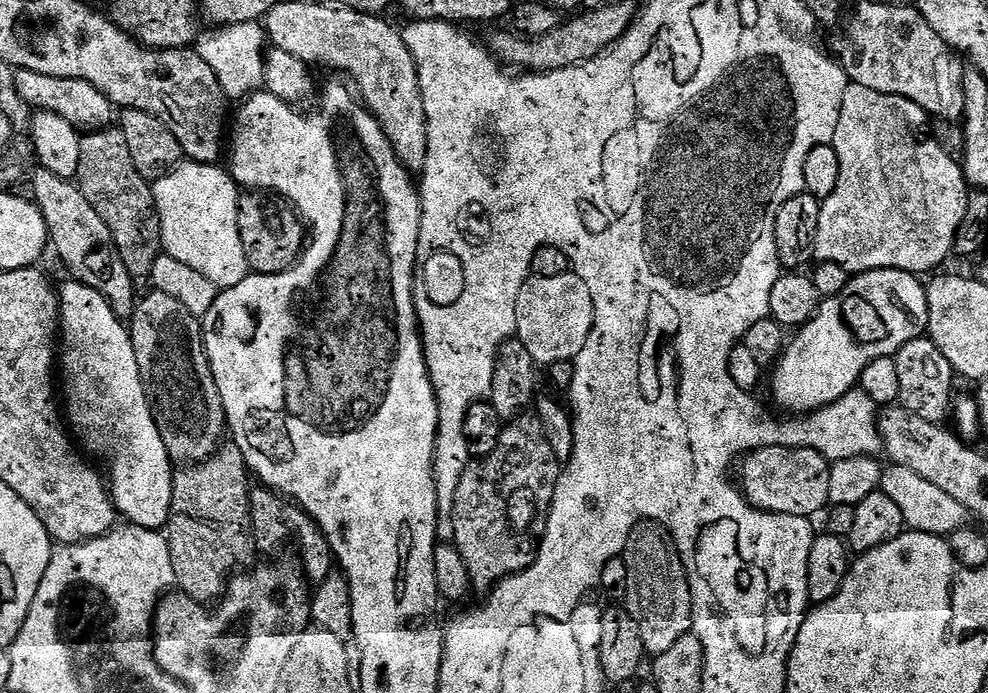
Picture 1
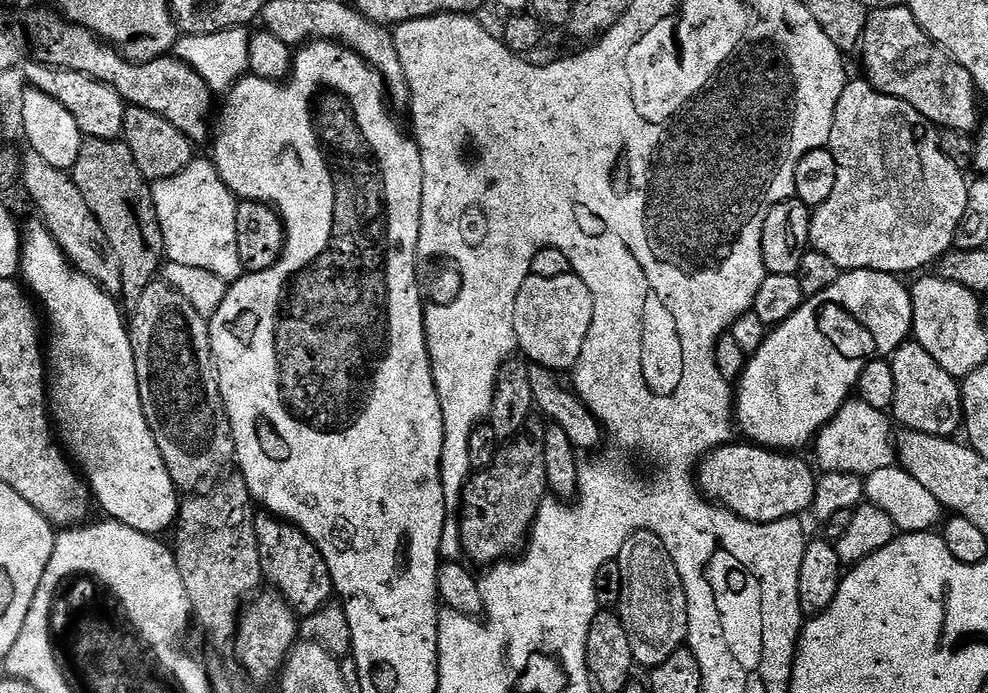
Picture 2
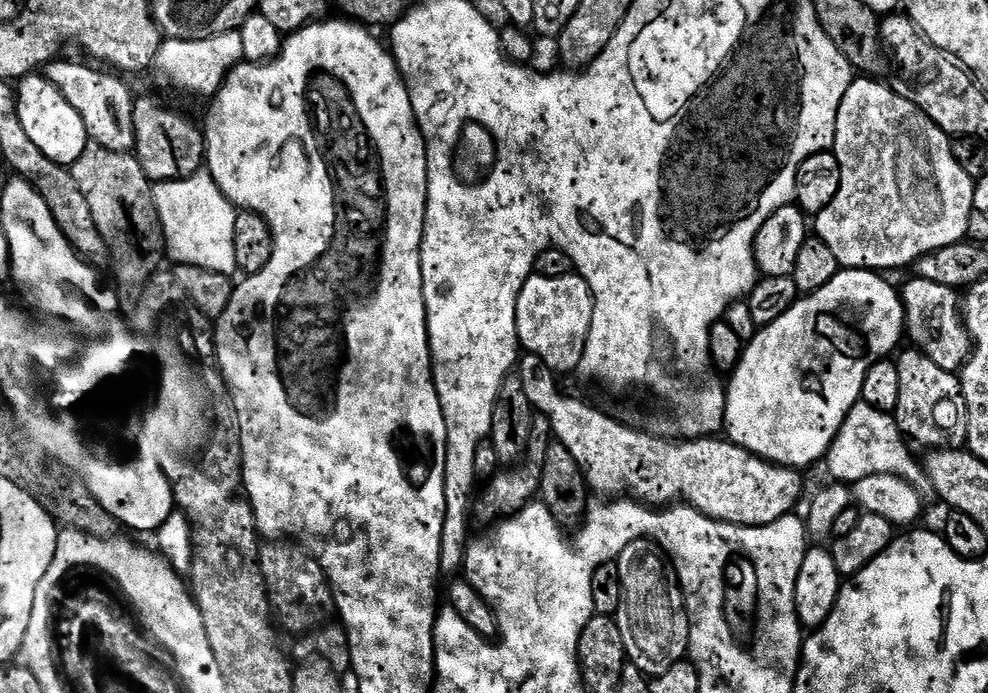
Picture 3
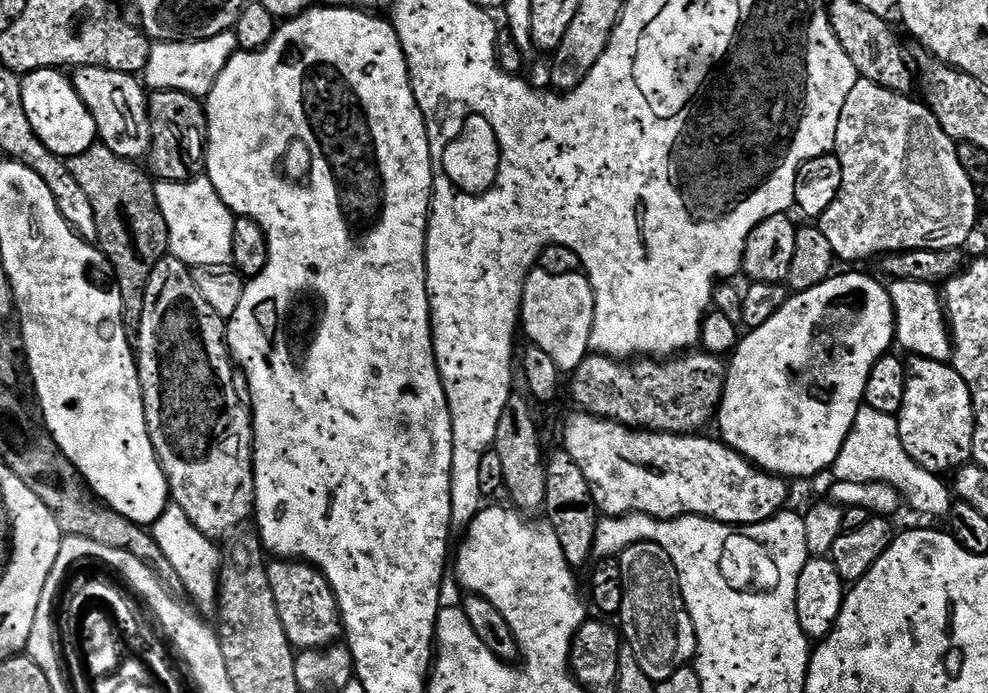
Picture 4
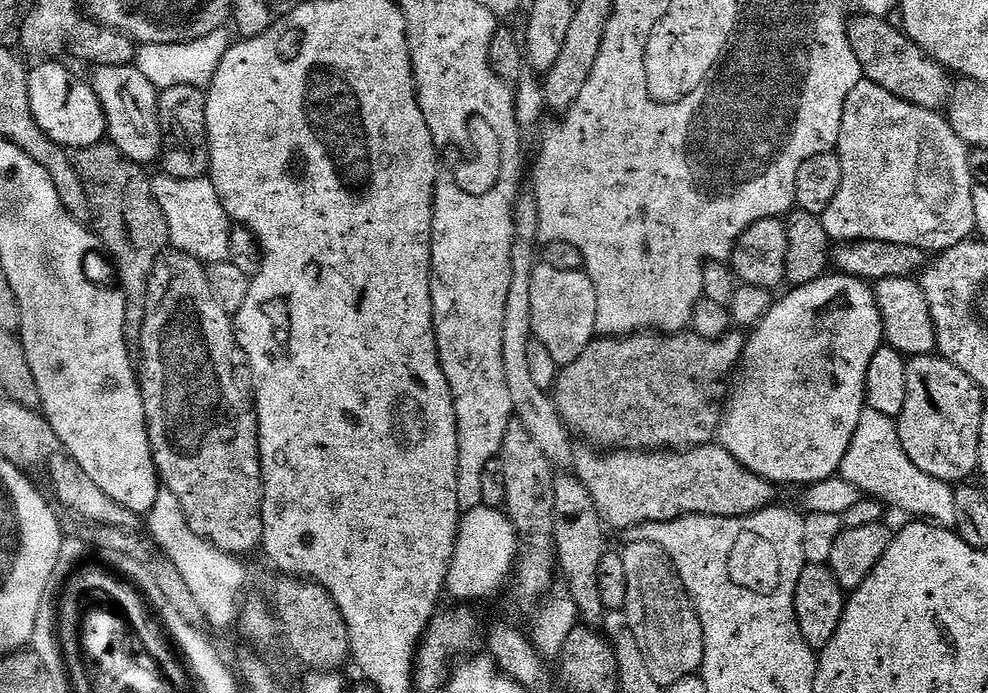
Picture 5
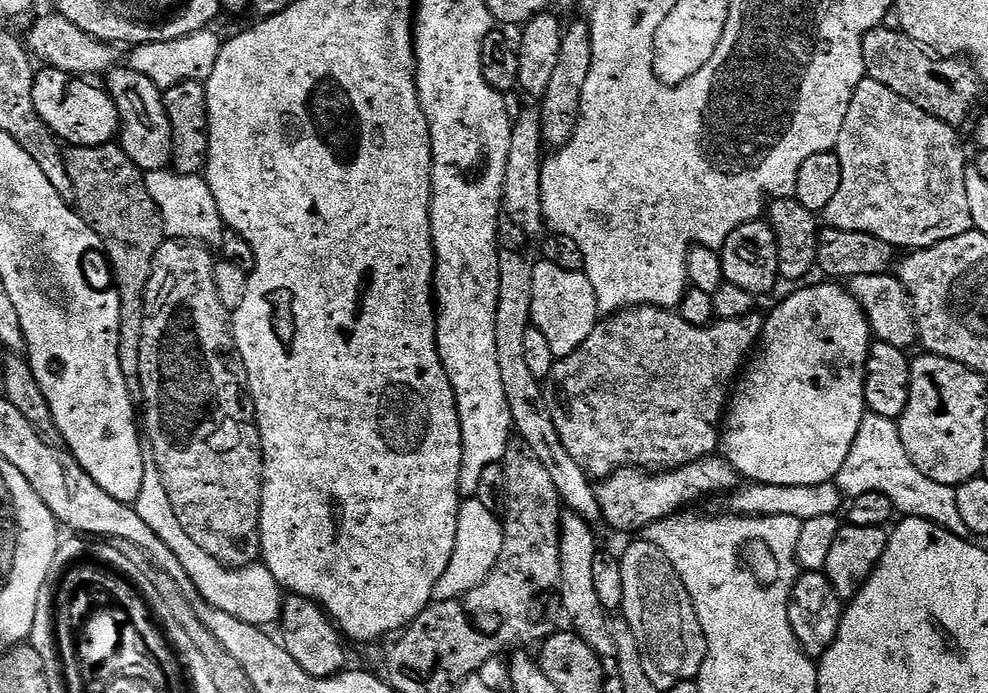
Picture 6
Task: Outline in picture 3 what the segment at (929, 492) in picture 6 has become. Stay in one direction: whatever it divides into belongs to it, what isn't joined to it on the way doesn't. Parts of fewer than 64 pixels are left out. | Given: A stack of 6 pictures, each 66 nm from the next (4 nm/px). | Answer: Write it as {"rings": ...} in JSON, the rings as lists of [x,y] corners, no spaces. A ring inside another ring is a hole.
{"rings":[[[863,402],[855,404],[842,430],[836,435],[835,444],[844,444],[844,460],[852,460],[852,472],[860,472],[860,480],[874,474],[890,474],[901,476],[915,488],[924,490],[929,487],[930,481],[925,469],[916,465],[916,460],[908,449],[909,441],[897,426],[895,415],[879,412],[874,406]]]}

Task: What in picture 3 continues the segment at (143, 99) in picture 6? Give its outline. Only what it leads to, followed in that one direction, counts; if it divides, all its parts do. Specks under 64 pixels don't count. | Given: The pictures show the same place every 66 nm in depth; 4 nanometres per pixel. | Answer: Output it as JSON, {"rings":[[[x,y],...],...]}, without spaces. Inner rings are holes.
{"rings":[[[57,58],[51,64],[45,64],[42,69],[43,75],[59,86],[64,91],[64,97],[82,114],[82,120],[86,122],[86,130],[93,141],[101,144],[106,150],[131,153],[136,147],[134,126],[136,105],[131,90],[120,81],[123,79],[119,75],[111,71],[101,70],[91,63],[71,64],[64,59]]]}

